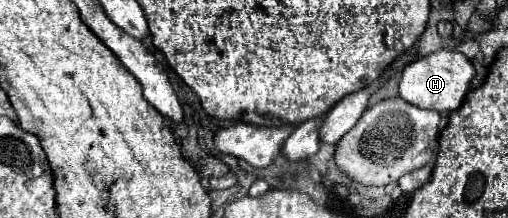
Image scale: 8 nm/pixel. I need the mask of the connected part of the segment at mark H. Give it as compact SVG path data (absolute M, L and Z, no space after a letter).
M435 51L427 57L421 57L413 63L409 63L403 69L403 77L399 83L399 95L421 107L421 109L435 109L435 111L457 111L465 99L465 95L471 91L471 81L475 77L473 63L457 51Z

